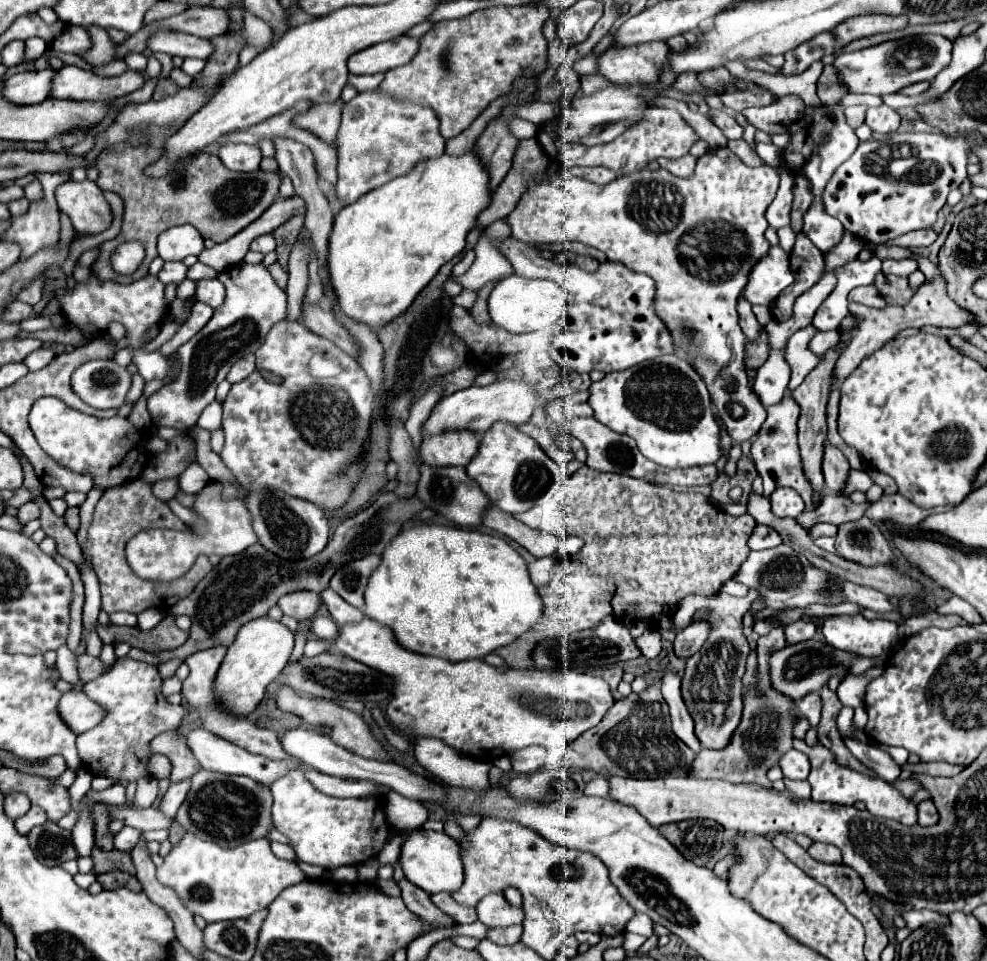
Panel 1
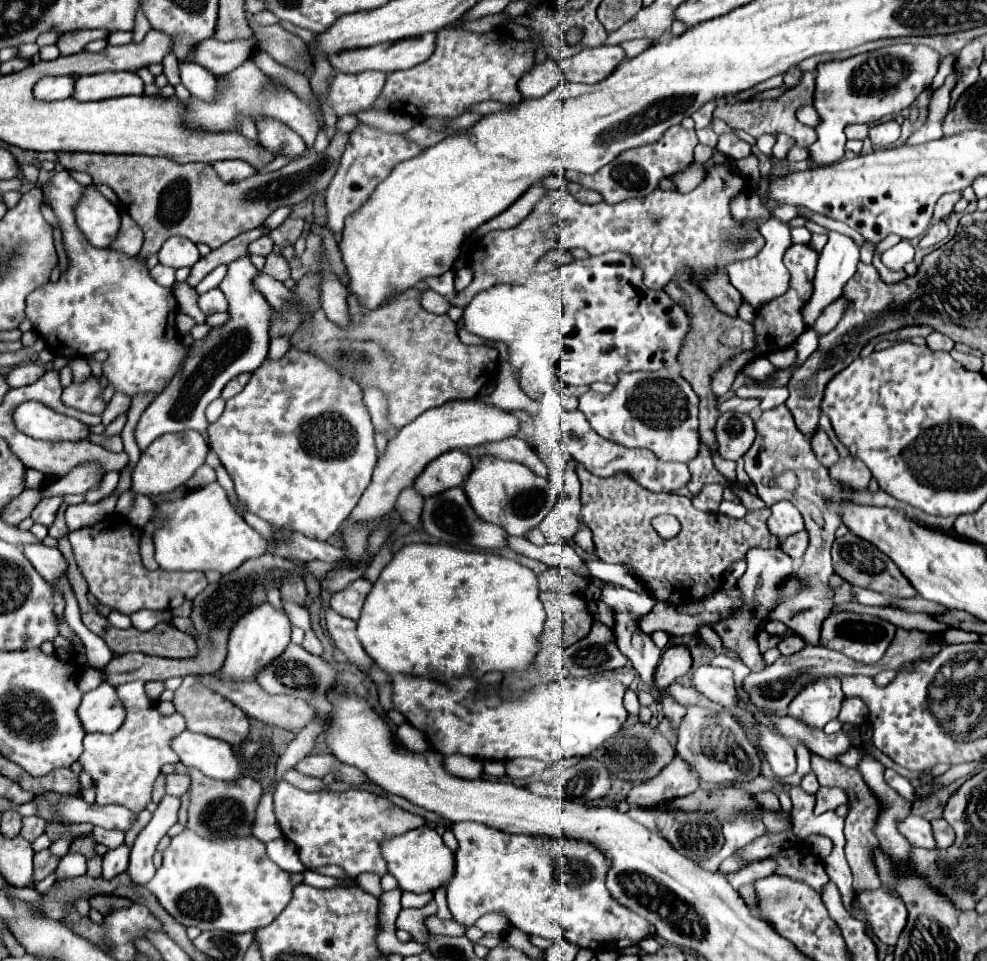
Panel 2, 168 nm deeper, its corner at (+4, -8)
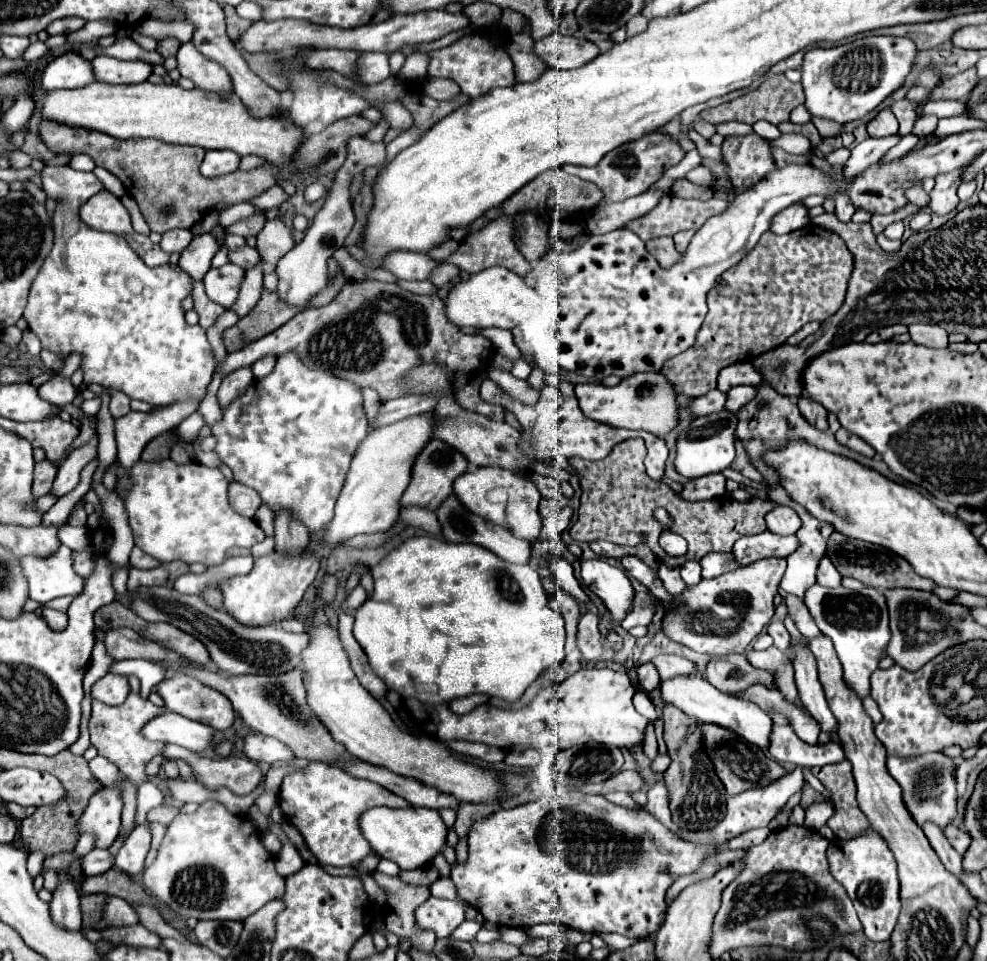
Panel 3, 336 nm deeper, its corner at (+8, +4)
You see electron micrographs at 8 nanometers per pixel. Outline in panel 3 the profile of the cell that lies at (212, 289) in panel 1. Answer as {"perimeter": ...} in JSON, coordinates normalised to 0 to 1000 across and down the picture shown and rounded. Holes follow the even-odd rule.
{"perimeter":[[[234,273],[224,279],[214,279],[210,283],[210,287],[206,289],[210,308],[228,320],[234,320],[240,314],[246,285],[248,285],[248,281]]]}

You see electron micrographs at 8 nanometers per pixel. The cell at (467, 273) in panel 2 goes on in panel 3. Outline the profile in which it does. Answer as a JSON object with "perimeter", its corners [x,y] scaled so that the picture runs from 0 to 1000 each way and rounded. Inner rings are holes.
{"perimeter":[[[445,275],[439,283],[437,283],[437,293],[443,298],[443,300],[447,300],[447,298],[451,298],[451,296],[455,296],[461,287],[465,287],[465,279],[463,277],[459,277],[459,275]]]}

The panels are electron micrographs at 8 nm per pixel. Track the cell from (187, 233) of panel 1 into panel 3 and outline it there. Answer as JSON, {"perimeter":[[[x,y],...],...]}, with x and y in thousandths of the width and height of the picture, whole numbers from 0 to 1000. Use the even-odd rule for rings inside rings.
{"perimeter":[[[171,239],[165,243],[165,250],[163,250],[163,258],[173,264],[173,262],[183,262],[191,256],[191,252],[196,250],[196,243],[194,239]]]}

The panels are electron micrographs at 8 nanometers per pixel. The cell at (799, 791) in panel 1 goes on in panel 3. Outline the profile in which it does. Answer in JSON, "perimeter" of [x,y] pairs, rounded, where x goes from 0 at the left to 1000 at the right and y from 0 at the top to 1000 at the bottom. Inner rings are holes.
{"perimeter":[[[668,682],[660,687],[664,695],[668,697],[670,708],[676,708],[680,703],[705,701],[707,696],[705,690],[684,682]]]}

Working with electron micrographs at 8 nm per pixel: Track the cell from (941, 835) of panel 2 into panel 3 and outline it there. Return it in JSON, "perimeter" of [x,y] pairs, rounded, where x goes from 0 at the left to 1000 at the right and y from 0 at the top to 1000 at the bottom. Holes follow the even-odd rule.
{"perimeter":[[[959,860],[959,862],[955,864],[955,868],[959,870],[959,874],[964,876],[964,880],[966,880],[972,889],[978,889],[978,887],[980,887],[980,880],[984,878],[984,870],[982,870],[982,868],[978,868],[976,864],[972,864],[972,862],[968,862],[968,860]]]}

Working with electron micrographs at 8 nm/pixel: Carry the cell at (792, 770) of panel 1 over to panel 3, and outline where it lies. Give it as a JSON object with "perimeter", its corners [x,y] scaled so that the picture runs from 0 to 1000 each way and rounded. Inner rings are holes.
{"perimeter":[[[698,701],[698,703],[684,703],[678,708],[670,708],[670,728],[676,733],[682,733],[690,737],[694,743],[700,743],[708,747],[714,753],[724,753],[733,755],[737,760],[743,760],[747,766],[755,768],[757,772],[777,778],[779,776],[779,764],[781,764],[781,747],[773,743],[773,739],[753,726],[730,722],[726,716],[722,716],[712,703],[708,701]]]}

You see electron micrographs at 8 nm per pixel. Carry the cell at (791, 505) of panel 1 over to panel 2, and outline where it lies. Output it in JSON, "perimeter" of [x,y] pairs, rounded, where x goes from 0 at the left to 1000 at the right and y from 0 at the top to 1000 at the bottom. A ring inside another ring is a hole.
{"perimeter":[[[787,522],[785,527],[781,527],[777,547],[783,558],[795,562],[797,558],[814,552],[814,537],[810,535],[810,531],[805,531],[805,527],[801,527],[801,522]]]}

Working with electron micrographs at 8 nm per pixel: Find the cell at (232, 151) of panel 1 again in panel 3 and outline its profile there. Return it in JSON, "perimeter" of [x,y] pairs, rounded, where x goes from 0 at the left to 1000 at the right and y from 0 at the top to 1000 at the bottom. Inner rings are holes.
{"perimeter":[[[212,156],[204,169],[206,183],[224,183],[238,179],[242,173],[242,162],[234,156]]]}

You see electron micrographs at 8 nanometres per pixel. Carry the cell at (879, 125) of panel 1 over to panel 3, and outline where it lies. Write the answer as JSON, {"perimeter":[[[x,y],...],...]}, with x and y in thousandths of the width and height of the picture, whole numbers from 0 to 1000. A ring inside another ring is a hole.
{"perimeter":[[[895,112],[884,125],[878,127],[878,139],[884,144],[895,144],[895,142],[903,142],[907,139],[911,133],[909,123],[905,121],[903,112]]]}

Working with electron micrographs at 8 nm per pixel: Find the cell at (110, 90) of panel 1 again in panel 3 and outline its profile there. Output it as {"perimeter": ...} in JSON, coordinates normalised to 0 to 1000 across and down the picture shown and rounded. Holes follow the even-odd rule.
{"perimeter":[[[112,58],[94,60],[94,75],[100,85],[108,87],[141,87],[151,81],[155,69],[149,65],[129,65]]]}

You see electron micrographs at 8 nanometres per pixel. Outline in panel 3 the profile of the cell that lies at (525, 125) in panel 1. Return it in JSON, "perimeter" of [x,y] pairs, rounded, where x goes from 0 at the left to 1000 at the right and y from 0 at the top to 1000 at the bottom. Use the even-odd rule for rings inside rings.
{"perimeter":[[[390,106],[386,110],[386,117],[398,133],[416,133],[418,131],[418,123],[406,106]]]}

